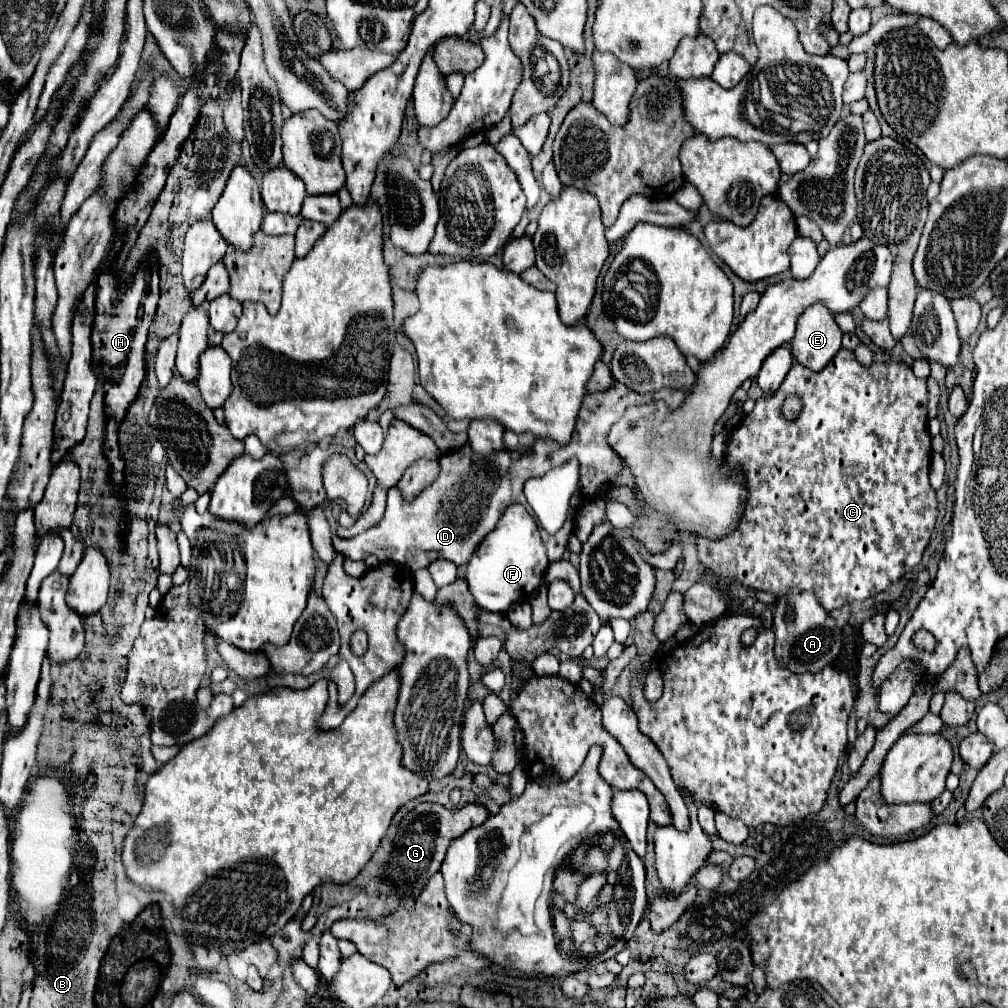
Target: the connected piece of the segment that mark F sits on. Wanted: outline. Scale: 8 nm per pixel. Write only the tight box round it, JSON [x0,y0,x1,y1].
[465,505,549,613]

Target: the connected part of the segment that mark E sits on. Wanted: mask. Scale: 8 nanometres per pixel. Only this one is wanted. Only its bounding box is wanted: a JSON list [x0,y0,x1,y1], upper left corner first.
[791,303,843,371]

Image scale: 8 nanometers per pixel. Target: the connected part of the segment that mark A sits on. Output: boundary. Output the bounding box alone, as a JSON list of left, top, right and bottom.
[773,593,841,675]

